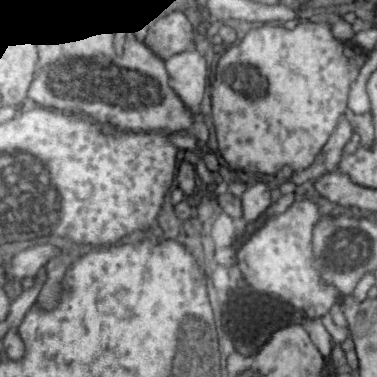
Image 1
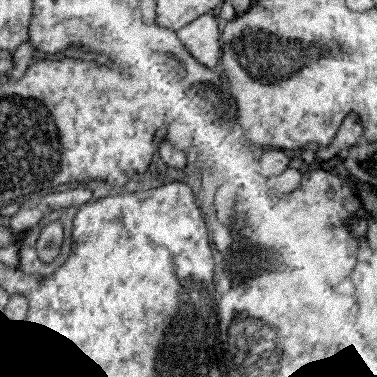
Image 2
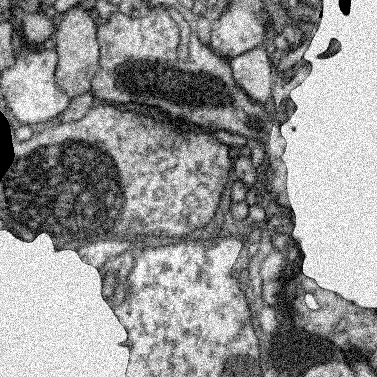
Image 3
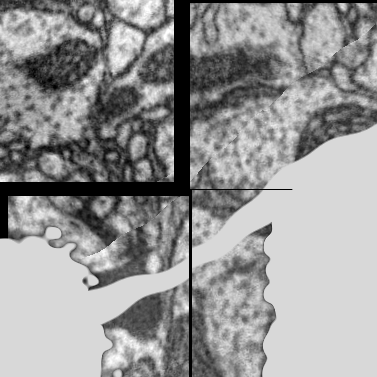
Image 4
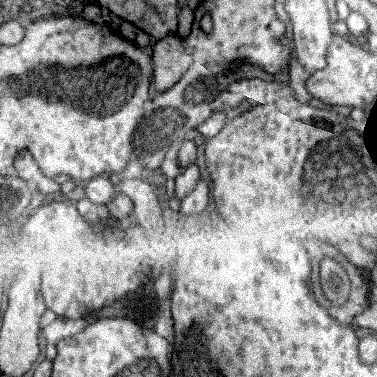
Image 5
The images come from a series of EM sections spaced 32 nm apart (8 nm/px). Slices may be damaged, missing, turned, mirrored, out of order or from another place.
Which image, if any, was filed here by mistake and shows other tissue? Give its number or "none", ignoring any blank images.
none

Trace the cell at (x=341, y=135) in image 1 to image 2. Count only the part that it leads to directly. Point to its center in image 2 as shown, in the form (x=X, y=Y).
(x=349, y=132)

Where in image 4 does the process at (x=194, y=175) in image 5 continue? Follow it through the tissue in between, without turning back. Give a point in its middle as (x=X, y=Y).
(x=143, y=170)

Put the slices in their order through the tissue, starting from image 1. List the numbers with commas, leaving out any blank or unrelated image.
1, 3, 4, 2, 5

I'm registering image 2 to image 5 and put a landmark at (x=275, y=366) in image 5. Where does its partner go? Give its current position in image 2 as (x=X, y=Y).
(x=112, y=323)

